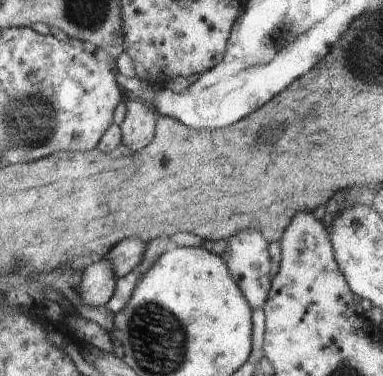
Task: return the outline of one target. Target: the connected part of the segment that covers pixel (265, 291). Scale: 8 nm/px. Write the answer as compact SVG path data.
M245 229L245 231L233 235L233 239L226 240L225 251L221 257L228 265L229 272L232 273L237 284L240 285L252 311L262 309L268 300L269 291L272 290L268 241L264 235L261 235L257 229Z

